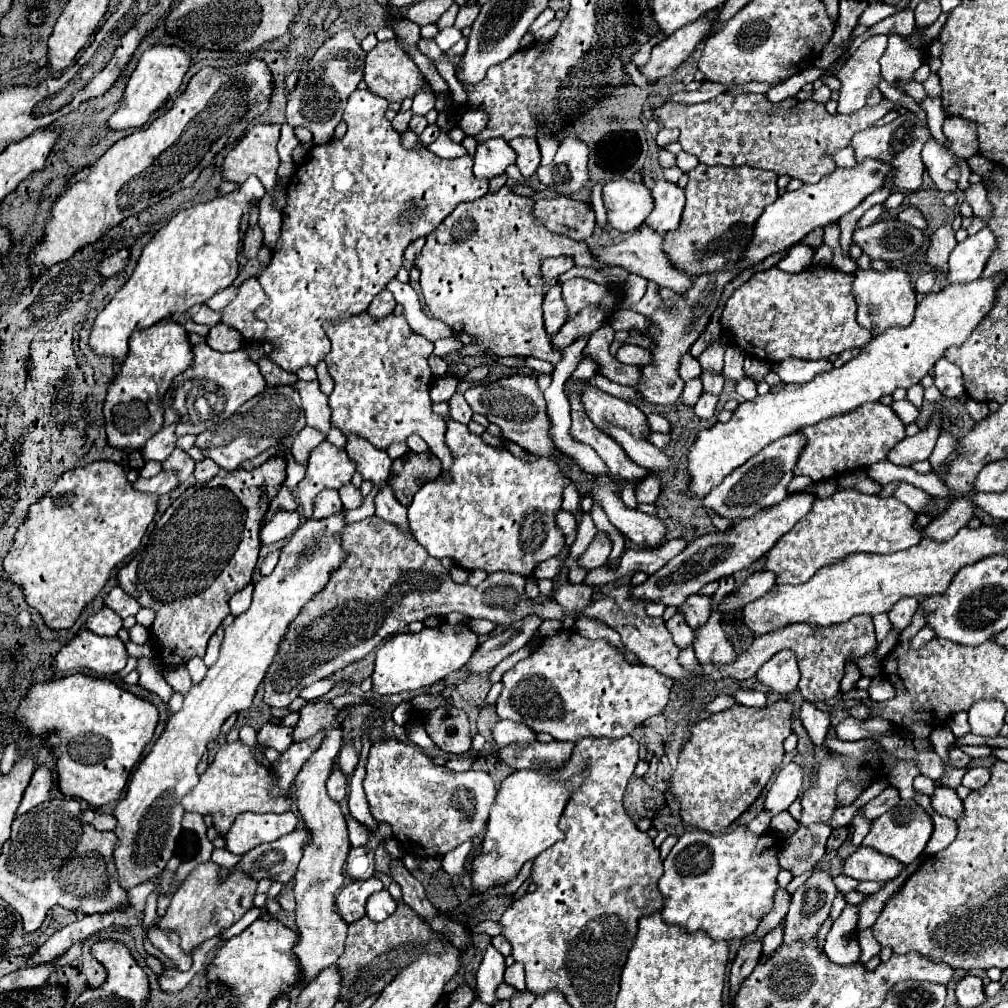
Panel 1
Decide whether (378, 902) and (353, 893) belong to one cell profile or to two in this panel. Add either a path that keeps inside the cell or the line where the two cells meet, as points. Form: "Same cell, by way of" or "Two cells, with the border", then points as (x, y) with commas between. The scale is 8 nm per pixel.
Two cells, with the border (366, 915), (365, 905), (368, 901), (368, 898), (374, 892), (379, 892), (383, 889)

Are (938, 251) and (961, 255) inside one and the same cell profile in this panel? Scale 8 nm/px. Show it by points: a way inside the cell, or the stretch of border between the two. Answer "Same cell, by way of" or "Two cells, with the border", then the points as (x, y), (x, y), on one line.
Two cells, with the border (948, 286), (947, 269), (949, 255), (957, 243)

